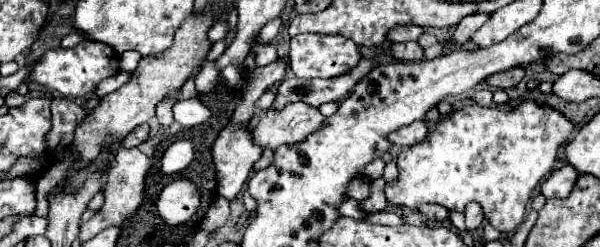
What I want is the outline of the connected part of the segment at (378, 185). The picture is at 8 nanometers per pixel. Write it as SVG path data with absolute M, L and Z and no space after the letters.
M380 177L380 179L374 179L370 181L370 197L360 201L360 207L364 213L378 213L378 211L384 211L386 207L386 195L384 195L384 185L386 181Z

